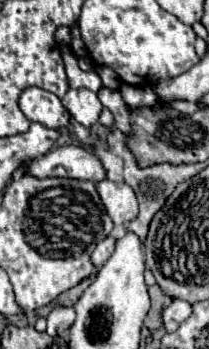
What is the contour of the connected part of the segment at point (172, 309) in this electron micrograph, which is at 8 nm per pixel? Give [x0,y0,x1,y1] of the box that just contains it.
[162,299,192,333]

